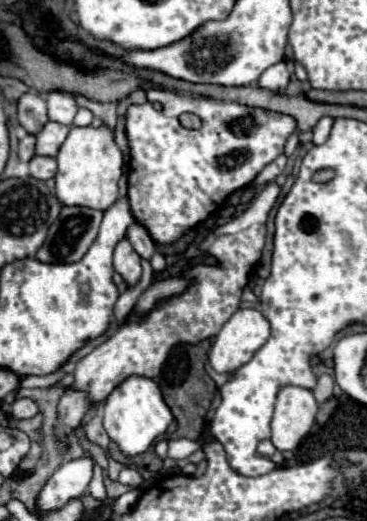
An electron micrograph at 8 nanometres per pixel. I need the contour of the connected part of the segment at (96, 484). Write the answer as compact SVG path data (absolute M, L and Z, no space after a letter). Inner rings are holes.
M97 463L94 464L94 475L88 486L87 493L103 503L107 500L103 472Z

